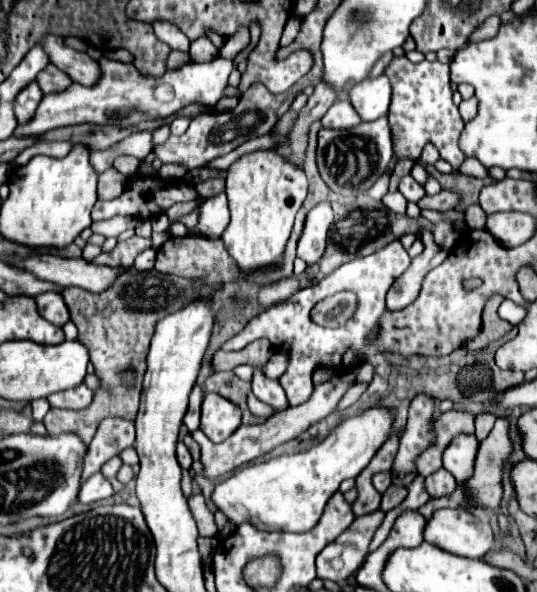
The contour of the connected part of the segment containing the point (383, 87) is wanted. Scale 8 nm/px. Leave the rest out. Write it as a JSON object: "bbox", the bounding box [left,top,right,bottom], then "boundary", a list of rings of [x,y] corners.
{"bbox":[351,74,391,122],"boundary":[[[381,74],[377,78],[365,80],[365,84],[361,84],[361,88],[353,88],[351,104],[357,110],[357,114],[361,116],[361,120],[365,120],[365,122],[385,116],[389,112],[389,104],[391,104],[389,78],[385,74]]]}

